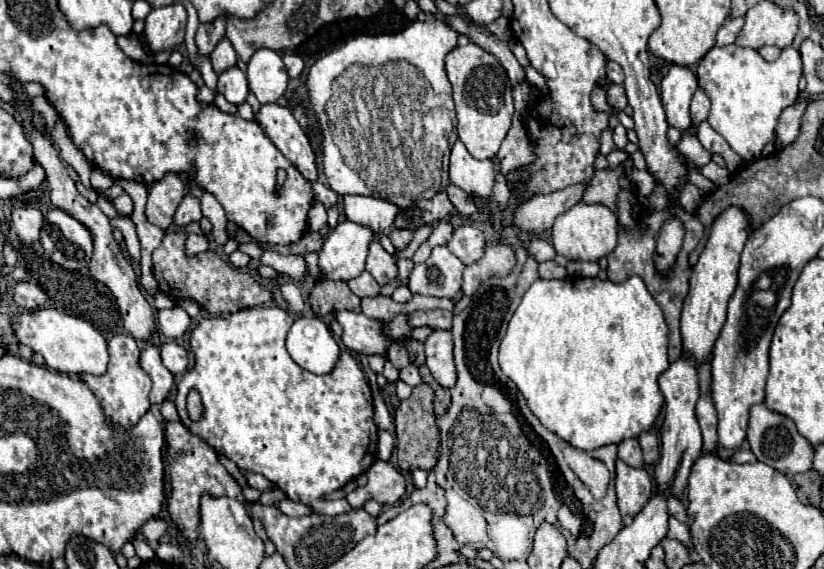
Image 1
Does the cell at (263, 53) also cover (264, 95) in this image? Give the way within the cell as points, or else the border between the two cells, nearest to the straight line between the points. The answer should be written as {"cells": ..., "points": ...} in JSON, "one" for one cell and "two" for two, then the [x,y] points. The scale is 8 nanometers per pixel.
{"cells":"one","points":[[274,78]]}

